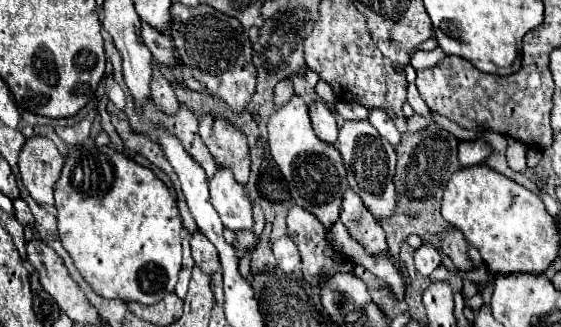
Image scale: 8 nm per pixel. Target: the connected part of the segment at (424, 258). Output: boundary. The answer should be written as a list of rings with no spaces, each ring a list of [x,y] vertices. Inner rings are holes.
[[[424,243],[420,249],[416,249],[414,261],[416,261],[416,271],[420,275],[428,277],[440,265],[440,253],[438,253],[438,249],[434,245]]]

